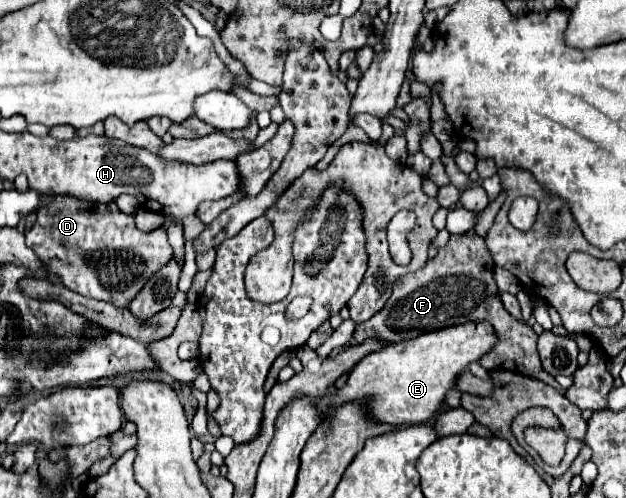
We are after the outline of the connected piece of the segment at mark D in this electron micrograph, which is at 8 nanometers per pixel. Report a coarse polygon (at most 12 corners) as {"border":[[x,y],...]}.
{"border":[[54,199],[26,245],[64,287],[130,307],[172,259],[116,203]]}

